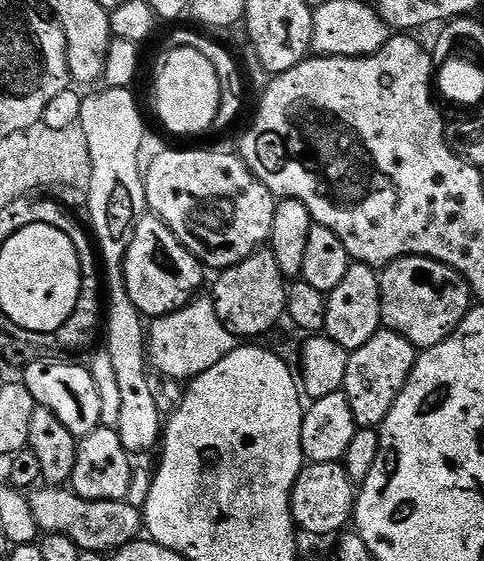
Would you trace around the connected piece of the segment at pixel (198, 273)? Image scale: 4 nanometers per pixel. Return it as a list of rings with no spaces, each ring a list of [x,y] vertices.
[[[145,216],[137,224],[130,248],[125,254],[124,276],[130,299],[149,319],[172,314],[193,301],[196,289],[204,282],[206,267],[170,232],[161,218]]]

